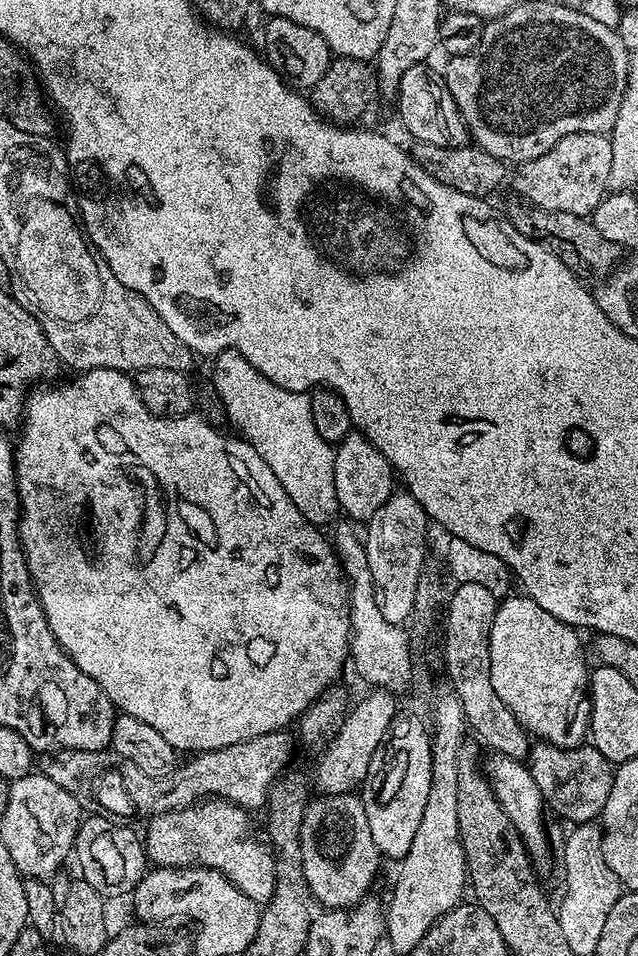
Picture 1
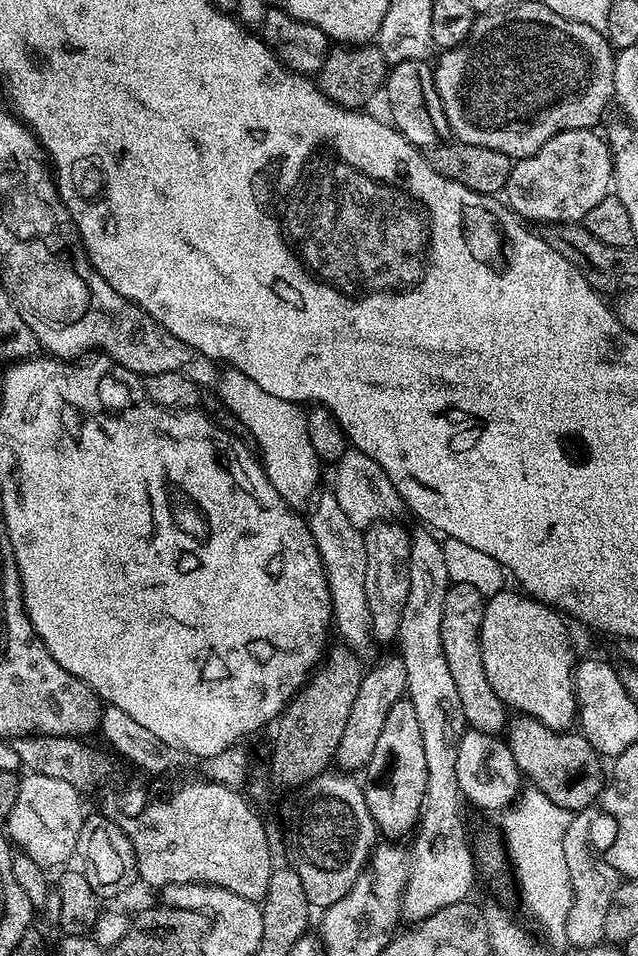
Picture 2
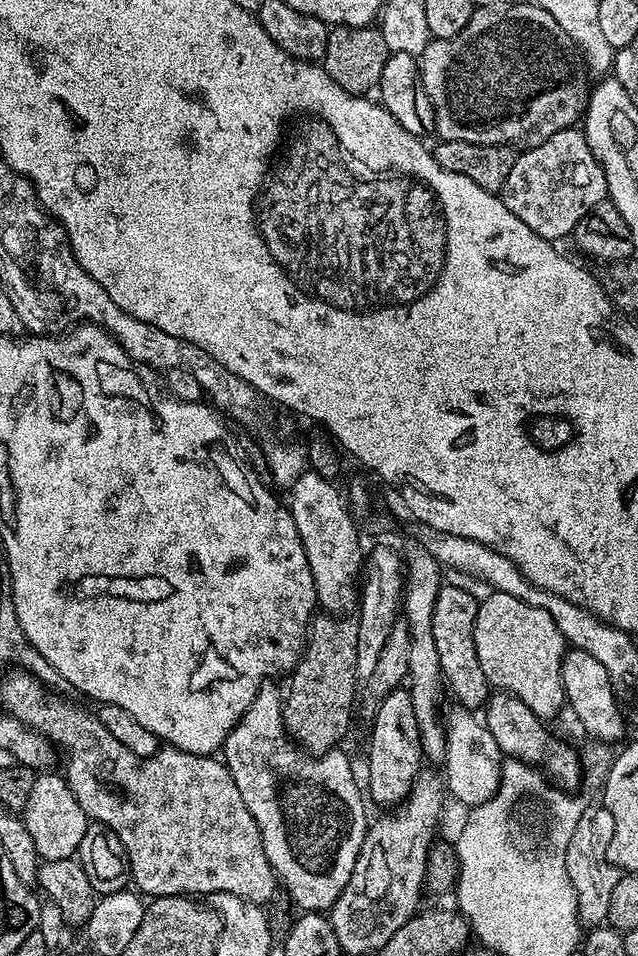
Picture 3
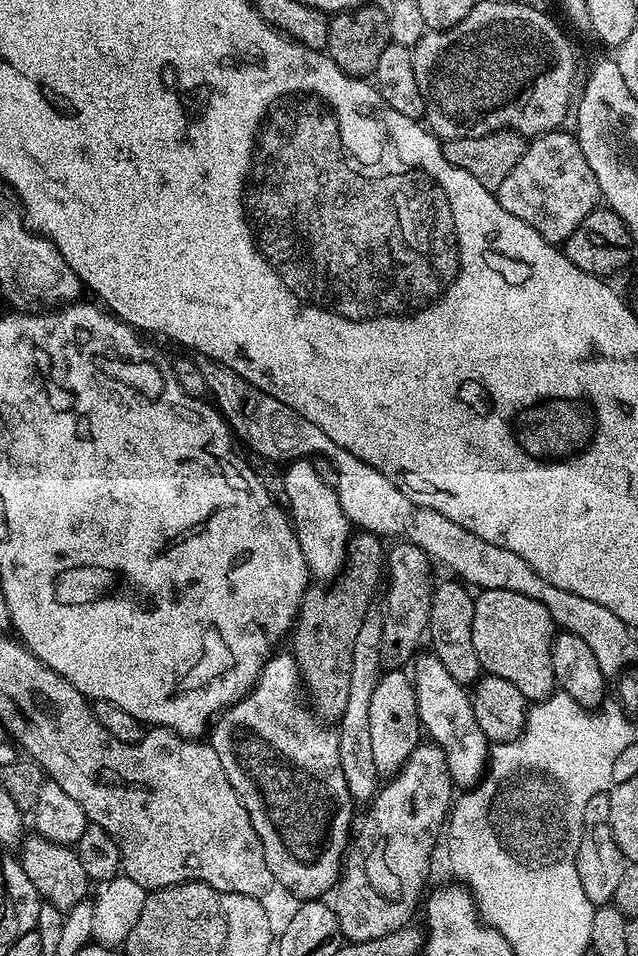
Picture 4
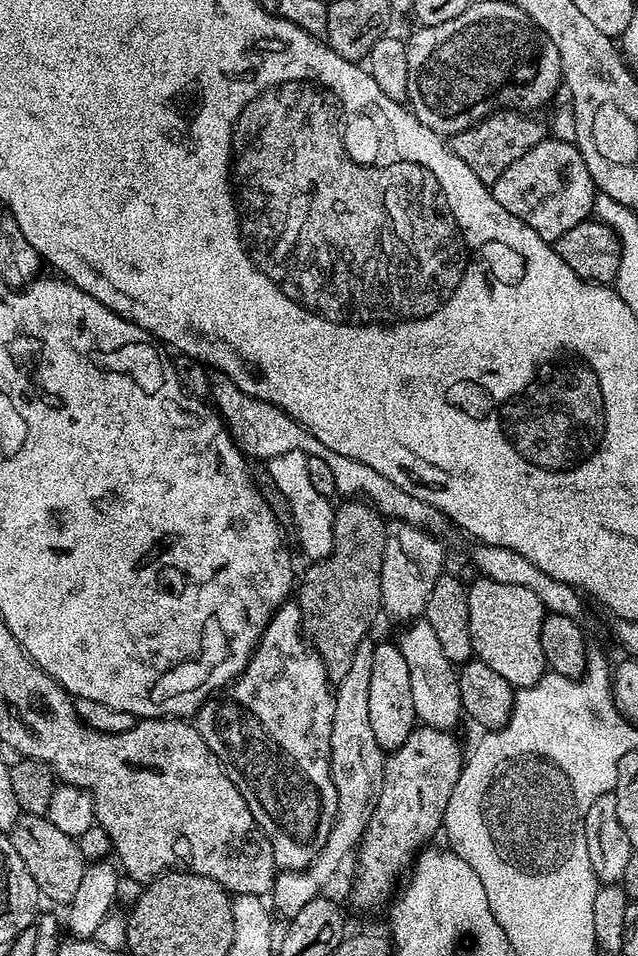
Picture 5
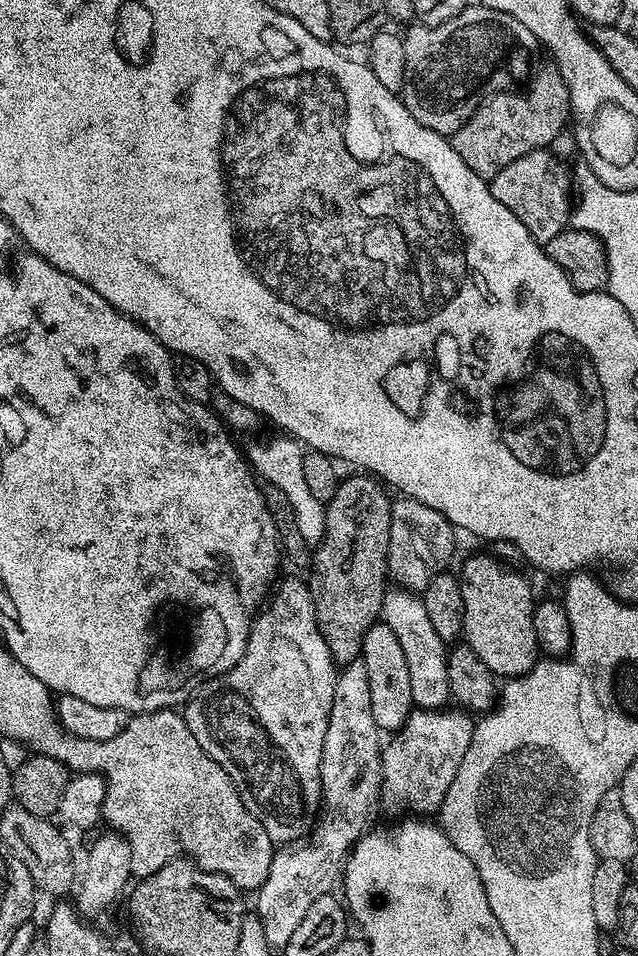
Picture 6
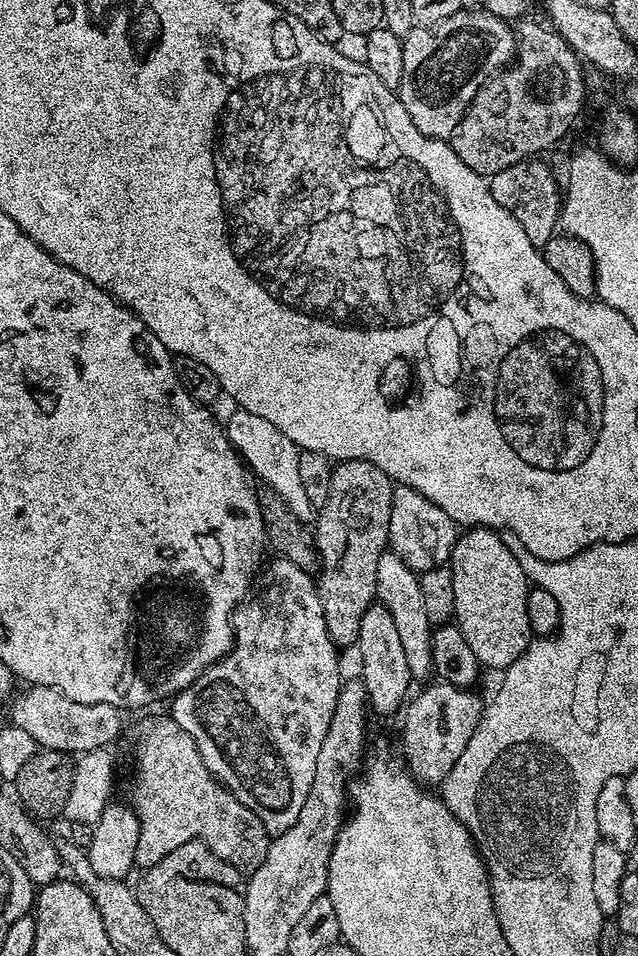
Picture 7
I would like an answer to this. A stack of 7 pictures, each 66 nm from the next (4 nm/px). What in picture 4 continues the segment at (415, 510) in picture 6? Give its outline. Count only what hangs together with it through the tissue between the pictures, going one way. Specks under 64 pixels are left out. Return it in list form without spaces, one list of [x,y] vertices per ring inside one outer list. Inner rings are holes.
[[[396,542],[393,545],[393,548],[389,547],[386,552],[386,587],[383,589],[384,621],[380,654],[385,665],[404,666],[417,655],[421,647],[420,639],[423,641],[428,631],[428,615],[434,587],[434,579],[432,580],[434,564],[429,556],[414,544]]]

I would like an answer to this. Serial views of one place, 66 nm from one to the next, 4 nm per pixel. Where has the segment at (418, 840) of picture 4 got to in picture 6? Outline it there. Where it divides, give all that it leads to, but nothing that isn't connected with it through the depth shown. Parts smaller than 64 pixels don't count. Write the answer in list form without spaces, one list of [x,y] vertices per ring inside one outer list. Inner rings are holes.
[[[452,706],[413,710],[380,753],[382,804],[388,808],[405,808],[408,814],[439,813],[446,790],[450,790],[450,782],[454,782],[454,774],[462,766],[462,757],[470,750],[475,728],[476,720],[467,711]]]

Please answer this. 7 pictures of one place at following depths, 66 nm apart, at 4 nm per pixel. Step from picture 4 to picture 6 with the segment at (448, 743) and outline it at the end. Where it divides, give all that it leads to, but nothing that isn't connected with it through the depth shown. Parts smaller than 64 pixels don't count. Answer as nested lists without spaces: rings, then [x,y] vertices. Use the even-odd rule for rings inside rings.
[[[392,586],[384,593],[382,616],[394,630],[398,642],[402,645],[402,654],[406,654],[406,666],[410,670],[410,694],[416,708],[443,708],[449,703],[448,674],[446,662],[448,653],[446,642],[438,638],[438,630],[430,623],[426,615],[423,595],[409,592],[406,588]]]

